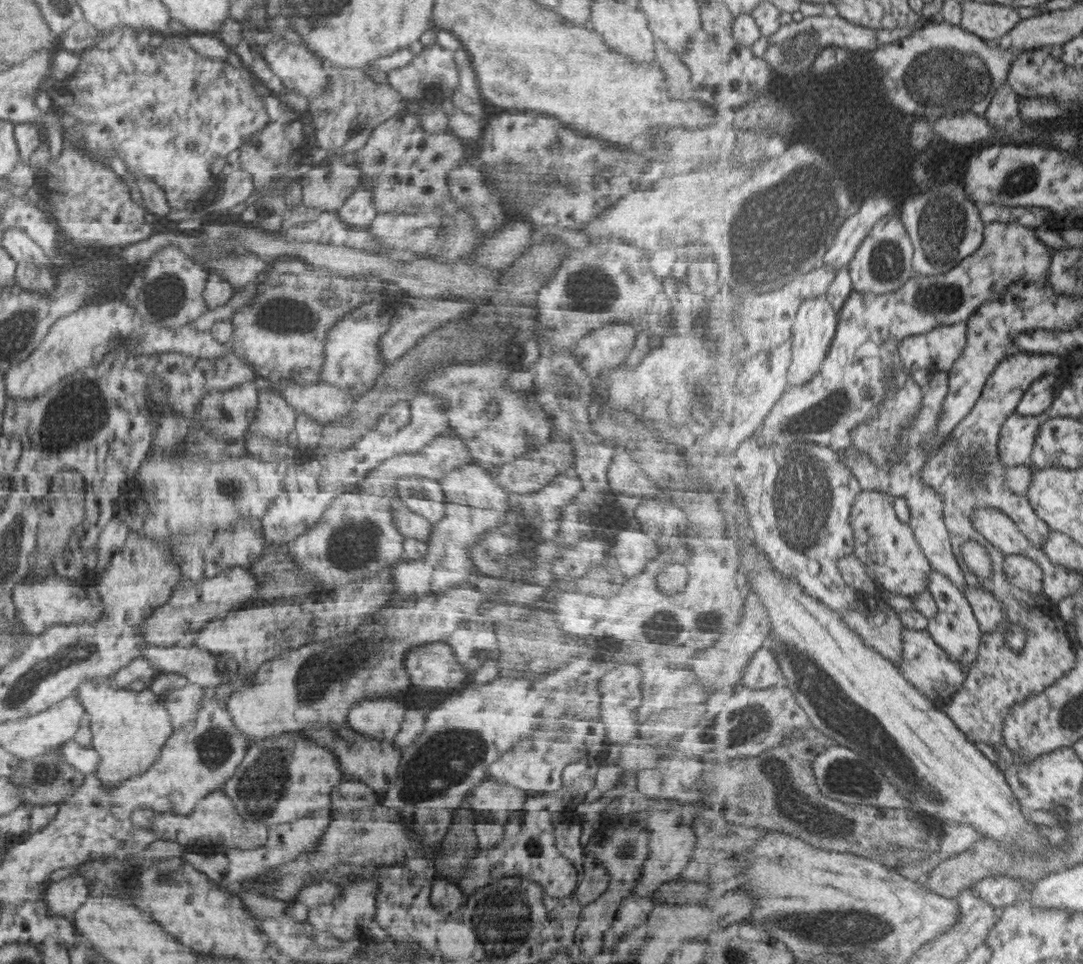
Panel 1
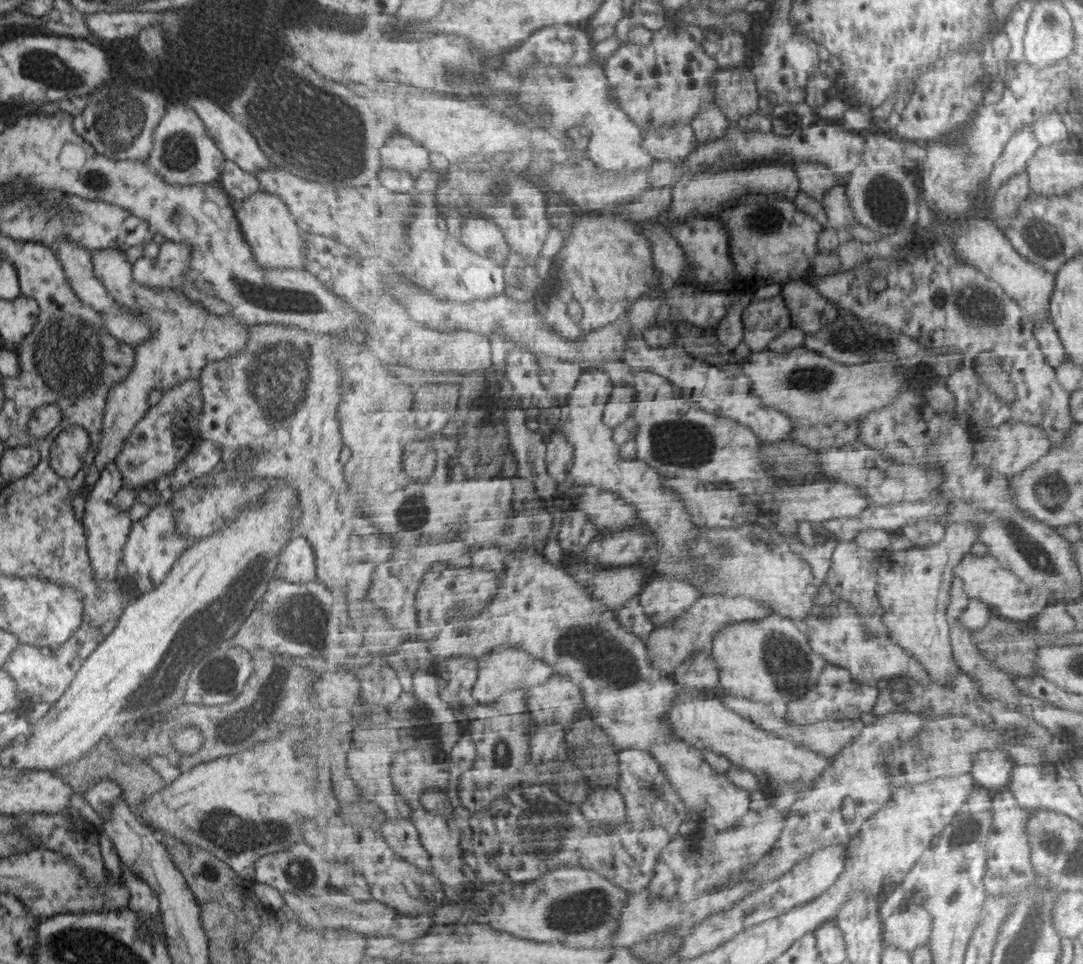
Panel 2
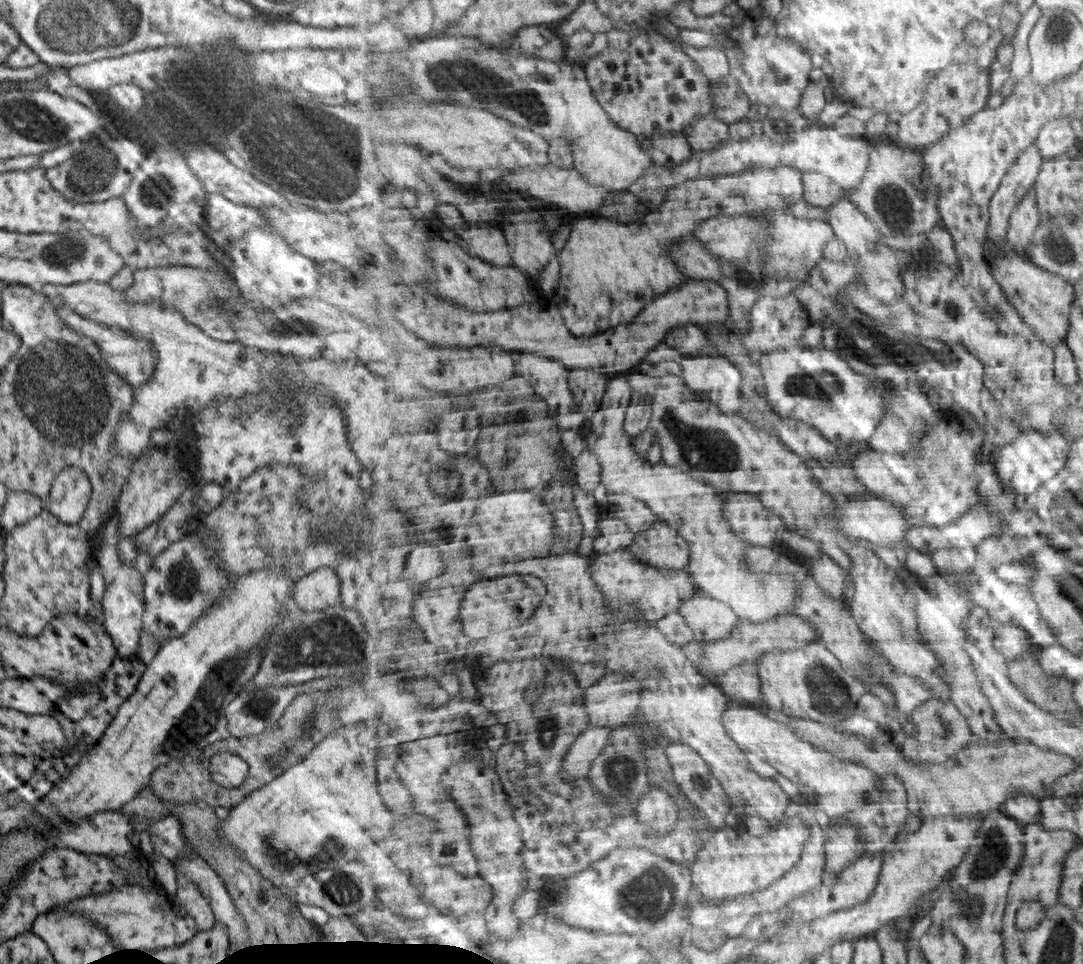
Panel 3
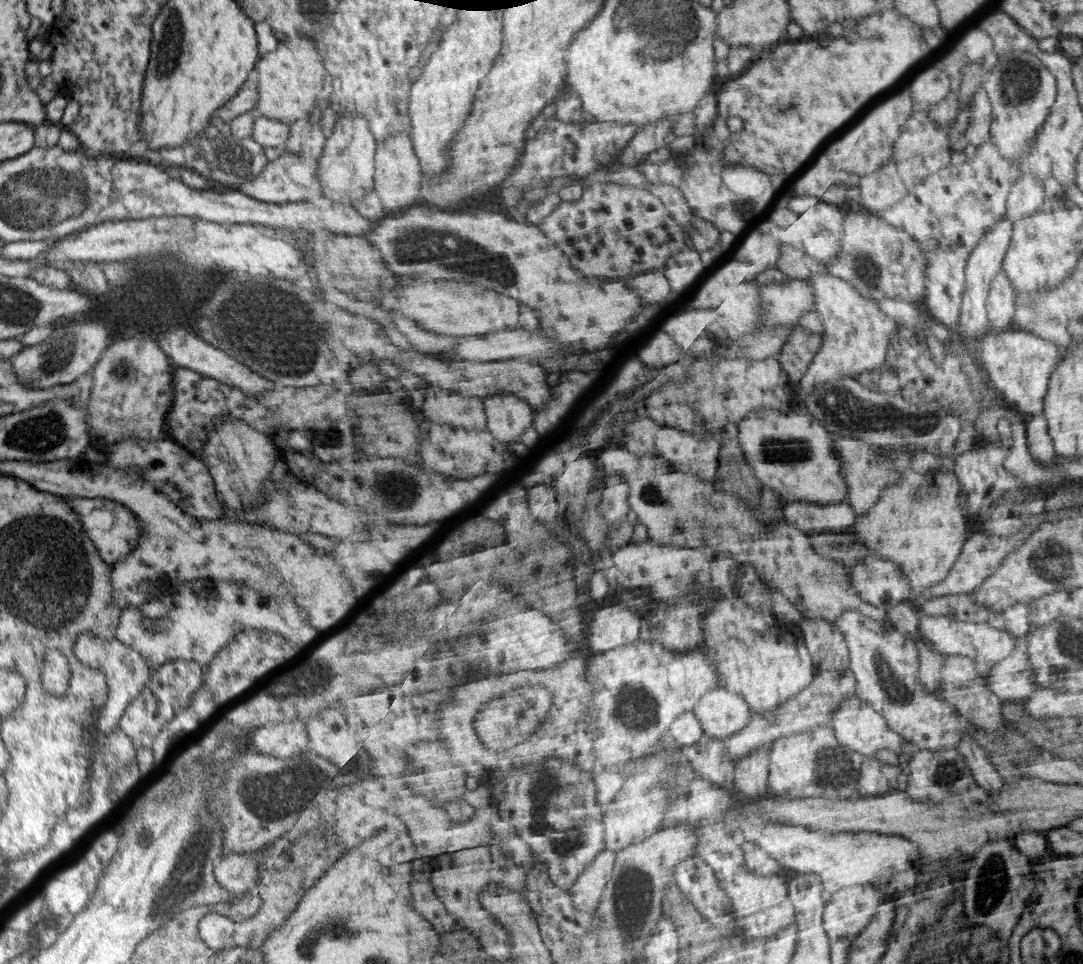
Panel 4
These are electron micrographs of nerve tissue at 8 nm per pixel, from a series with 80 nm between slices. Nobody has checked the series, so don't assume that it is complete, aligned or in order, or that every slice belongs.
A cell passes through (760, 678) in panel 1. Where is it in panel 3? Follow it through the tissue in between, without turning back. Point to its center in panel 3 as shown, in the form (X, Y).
(317, 591)

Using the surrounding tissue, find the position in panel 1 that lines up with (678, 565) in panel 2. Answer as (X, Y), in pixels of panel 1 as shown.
(360, 683)

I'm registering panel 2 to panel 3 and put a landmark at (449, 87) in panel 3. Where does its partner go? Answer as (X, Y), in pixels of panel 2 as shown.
(456, 83)

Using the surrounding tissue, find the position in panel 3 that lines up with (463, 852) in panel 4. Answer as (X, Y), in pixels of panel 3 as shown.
(438, 737)

